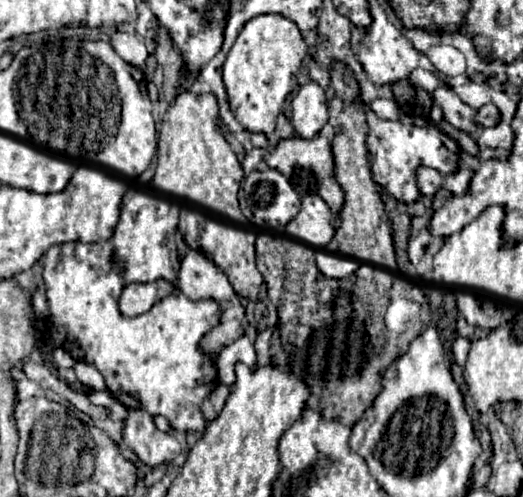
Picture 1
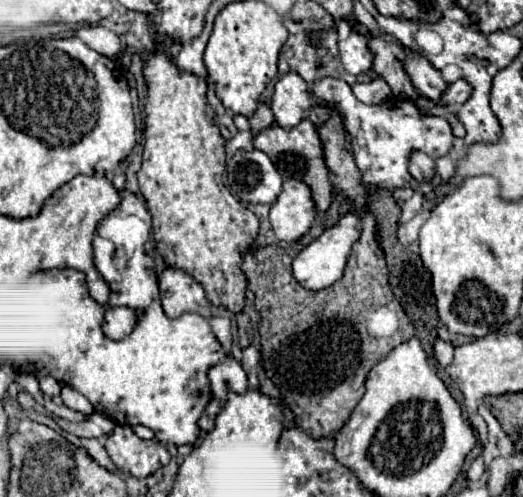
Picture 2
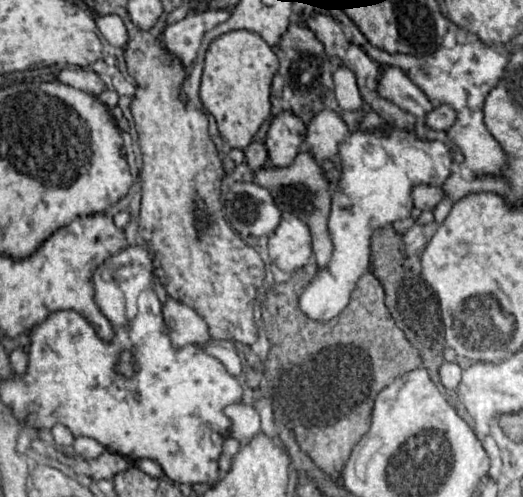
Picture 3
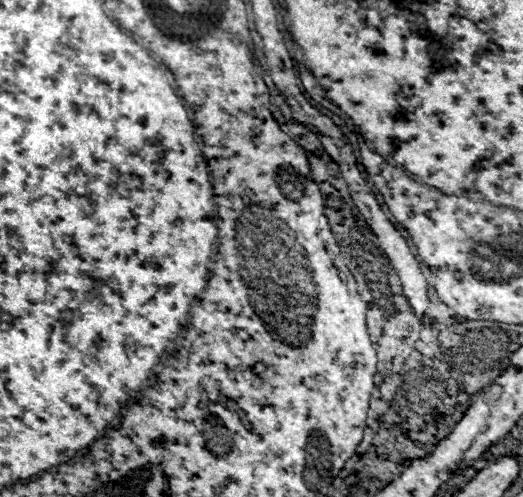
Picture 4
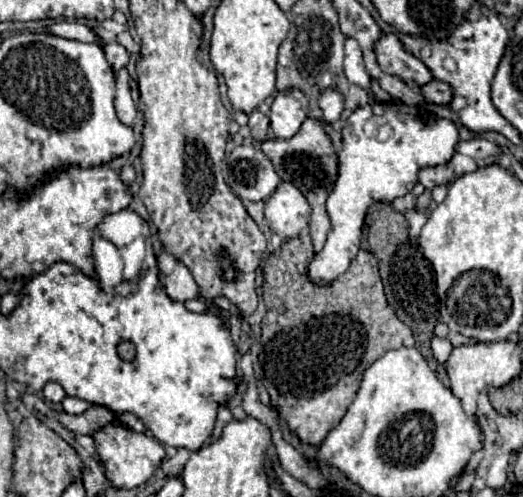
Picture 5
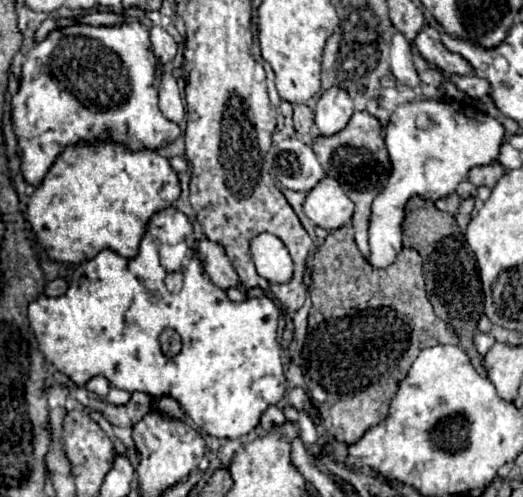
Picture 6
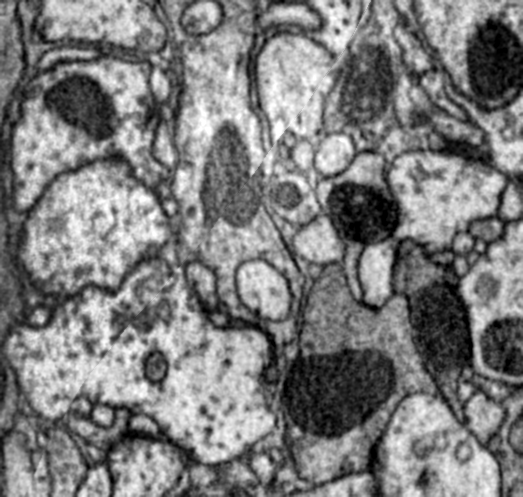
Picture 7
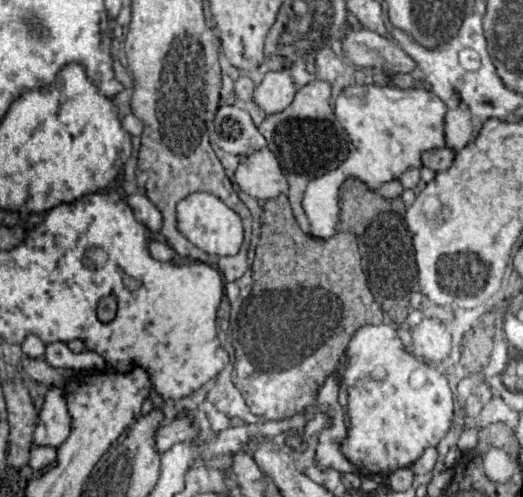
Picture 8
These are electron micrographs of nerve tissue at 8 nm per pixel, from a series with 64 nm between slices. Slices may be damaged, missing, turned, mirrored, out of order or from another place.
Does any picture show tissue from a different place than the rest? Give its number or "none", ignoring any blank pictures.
4

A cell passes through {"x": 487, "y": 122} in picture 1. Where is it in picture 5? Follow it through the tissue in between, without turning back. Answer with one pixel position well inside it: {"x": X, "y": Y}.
{"x": 438, "y": 93}

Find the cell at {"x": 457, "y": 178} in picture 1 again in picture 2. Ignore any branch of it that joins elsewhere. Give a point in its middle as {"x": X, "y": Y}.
{"x": 446, "y": 171}

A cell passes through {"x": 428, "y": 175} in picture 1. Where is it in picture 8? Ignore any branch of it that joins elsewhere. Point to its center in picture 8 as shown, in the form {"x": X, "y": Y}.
{"x": 439, "y": 161}

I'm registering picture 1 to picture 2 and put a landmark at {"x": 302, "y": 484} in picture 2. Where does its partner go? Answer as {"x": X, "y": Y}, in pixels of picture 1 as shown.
{"x": 311, "y": 474}

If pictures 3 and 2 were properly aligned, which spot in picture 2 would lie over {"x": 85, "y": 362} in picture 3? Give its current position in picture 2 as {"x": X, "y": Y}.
{"x": 78, "y": 318}

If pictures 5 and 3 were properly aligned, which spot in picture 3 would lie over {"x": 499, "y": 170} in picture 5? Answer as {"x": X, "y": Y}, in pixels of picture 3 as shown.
{"x": 497, "y": 191}

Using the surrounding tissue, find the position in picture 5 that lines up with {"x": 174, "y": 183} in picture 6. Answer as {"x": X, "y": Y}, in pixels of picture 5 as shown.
{"x": 129, "y": 191}

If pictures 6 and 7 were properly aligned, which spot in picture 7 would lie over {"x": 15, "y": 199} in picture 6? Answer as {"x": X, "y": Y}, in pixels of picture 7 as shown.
{"x": 0, "y": 230}

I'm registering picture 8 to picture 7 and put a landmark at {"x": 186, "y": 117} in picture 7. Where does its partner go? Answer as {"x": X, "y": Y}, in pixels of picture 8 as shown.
{"x": 138, "y": 36}

